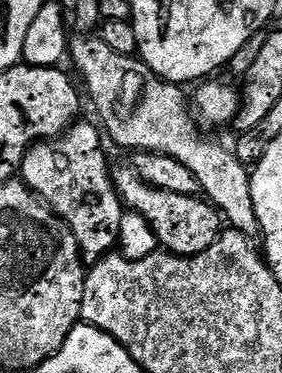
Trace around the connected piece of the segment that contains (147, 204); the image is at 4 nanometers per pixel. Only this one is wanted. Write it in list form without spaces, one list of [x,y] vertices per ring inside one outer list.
[[[129,164],[117,165],[112,169],[114,190],[129,212],[139,213],[147,220],[158,237],[159,246],[175,257],[195,257],[216,243],[224,232],[224,217],[209,200],[195,195],[176,195],[144,183],[140,175]]]

